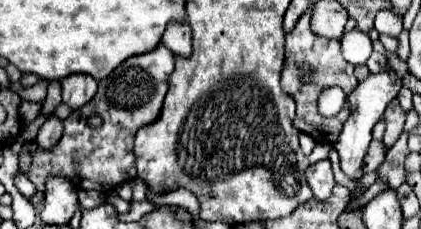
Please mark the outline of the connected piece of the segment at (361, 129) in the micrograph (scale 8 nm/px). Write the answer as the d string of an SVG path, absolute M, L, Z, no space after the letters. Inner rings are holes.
M387 66L385 72L371 74L369 78L365 78L363 82L359 82L359 86L353 90L353 94L347 96L347 100L351 104L351 116L345 122L343 132L341 132L339 140L333 144L333 148L339 152L343 174L349 176L355 182L355 192L351 192L351 202L353 204L359 204L359 200L361 200L361 196L365 192L365 188L361 186L361 178L365 176L365 172L361 170L361 164L363 164L363 158L365 158L369 142L371 142L371 130L381 120L387 104L397 96L399 90L401 90L401 78Z

